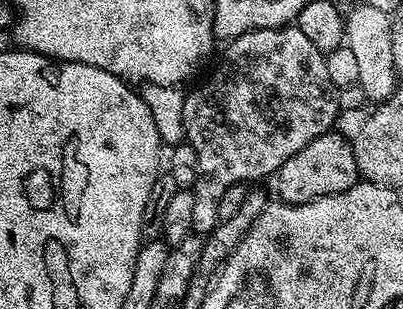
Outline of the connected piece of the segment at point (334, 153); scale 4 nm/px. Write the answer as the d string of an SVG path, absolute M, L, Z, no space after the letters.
M328 133L317 137L317 141L309 141L301 153L293 153L285 165L277 172L279 179L278 198L285 203L308 203L326 195L345 193L345 189L360 182L361 176L357 169L357 161L353 161L353 149L350 142L336 133Z

